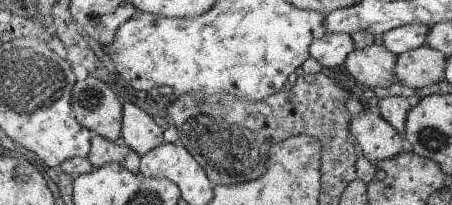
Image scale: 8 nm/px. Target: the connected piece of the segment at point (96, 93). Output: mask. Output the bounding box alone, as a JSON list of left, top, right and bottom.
[71,76,124,141]

